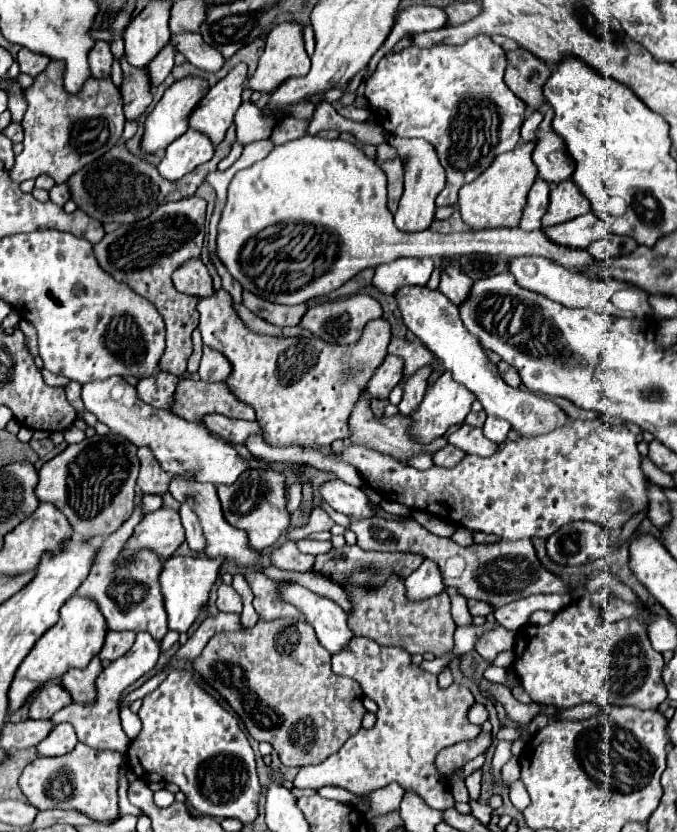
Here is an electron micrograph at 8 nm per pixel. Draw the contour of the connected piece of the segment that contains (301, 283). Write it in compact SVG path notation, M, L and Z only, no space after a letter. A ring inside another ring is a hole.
M304 136L304 138L296 138L296 140L290 140L286 144L280 144L280 146L274 146L274 150L260 162L256 162L254 166L246 168L246 170L240 170L230 186L228 186L228 200L226 200L226 206L222 210L222 218L220 218L220 224L218 224L218 238L216 238L216 244L218 244L218 256L220 260L224 262L224 266L228 268L228 272L244 286L244 290L250 290L252 294L264 298L264 300L270 300L270 302L276 302L276 304L302 304L310 298L316 298L316 296L324 296L324 294L330 294L332 290L340 288L344 282L348 282L352 276L356 276L360 270L364 268L376 268L378 264L384 264L384 262L392 262L392 260L398 260L398 258L404 258L404 256L412 256L412 258L444 258L444 256L454 256L454 254L474 254L474 252L480 252L480 254L492 254L492 256L506 256L506 258L516 258L516 256L544 256L544 258L550 258L554 260L556 264L568 268L568 270L576 270L576 272L582 272L586 274L588 268L592 268L594 262L598 262L588 250L582 250L582 248L568 248L568 246L562 246L562 244L556 244L552 242L550 238L546 238L546 234L542 230L520 230L520 228L502 228L502 230L480 230L476 234L472 232L460 232L460 234L438 234L438 232L430 232L430 230L424 230L424 232L414 232L414 234L408 234L408 232L402 232L394 226L394 220L392 220L392 212L388 210L387 206L387 178L386 174L374 164L374 160L366 158L362 150L358 150L356 146L336 138L336 140L324 140L324 138L318 138L318 136Z

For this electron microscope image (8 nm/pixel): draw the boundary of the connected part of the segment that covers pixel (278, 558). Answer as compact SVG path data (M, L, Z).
M286 542L284 546L276 548L272 554L272 564L284 570L298 570L298 572L314 572L314 556L312 554L302 554L296 550L294 542Z

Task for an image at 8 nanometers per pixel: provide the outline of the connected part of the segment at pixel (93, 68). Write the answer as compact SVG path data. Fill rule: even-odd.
M96 40L92 50L88 52L88 64L90 64L90 72L94 78L100 76L110 76L110 66L112 66L112 52L108 42L104 40Z

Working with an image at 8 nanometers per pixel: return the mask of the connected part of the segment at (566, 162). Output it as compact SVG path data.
M552 108L544 110L544 122L540 124L540 142L534 148L534 164L538 168L538 176L550 184L560 184L574 174L574 158L568 154L564 140L552 132Z

